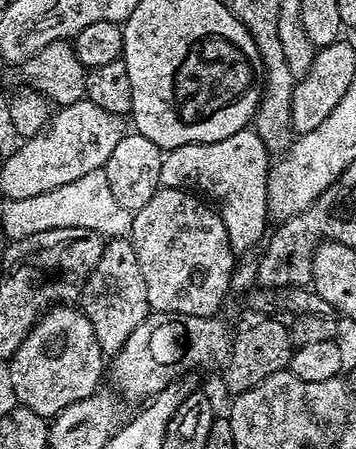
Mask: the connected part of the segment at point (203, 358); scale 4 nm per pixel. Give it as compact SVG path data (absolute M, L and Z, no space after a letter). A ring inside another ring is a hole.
M150 312L148 317L131 331L131 339L118 353L112 354L111 360L107 365L107 381L110 386L126 402L136 403L148 402L150 397L155 396L167 383L171 383L183 373L192 373L209 369L212 365L217 367L224 366L225 360L229 358L229 347L231 344L231 332L220 321L220 316L200 317L199 315L183 315L182 313L155 313Z

